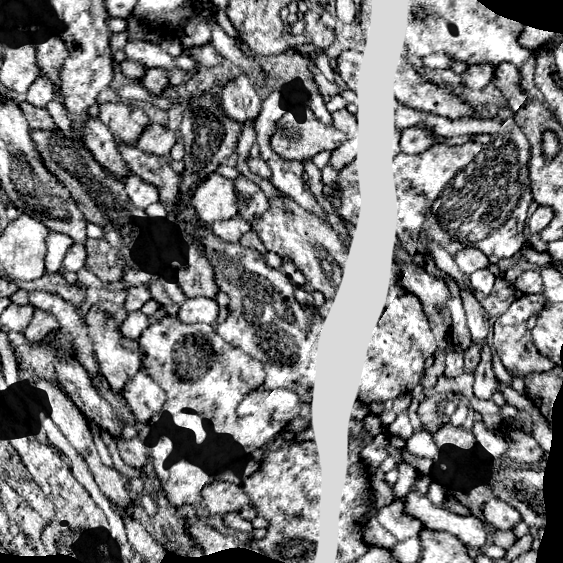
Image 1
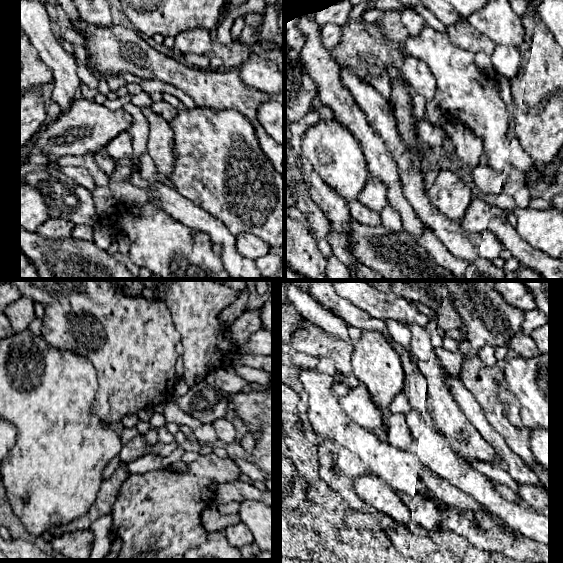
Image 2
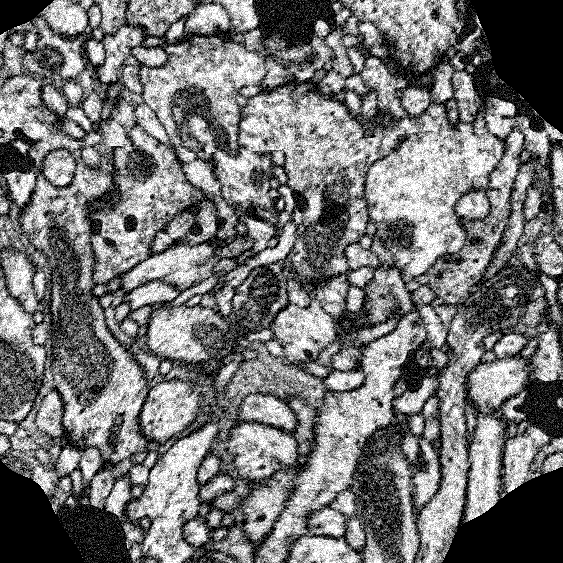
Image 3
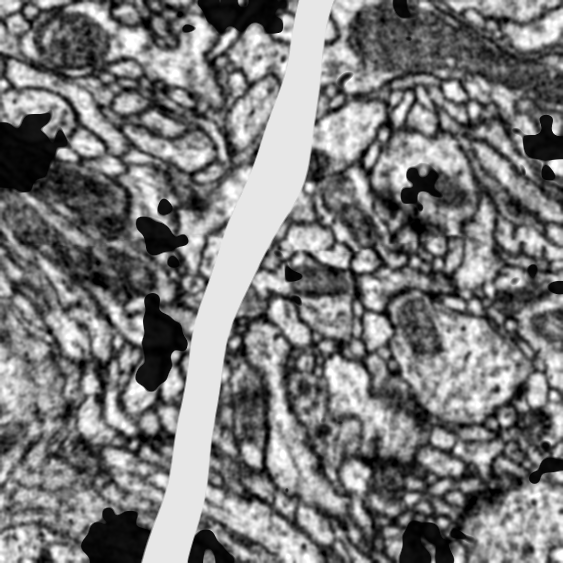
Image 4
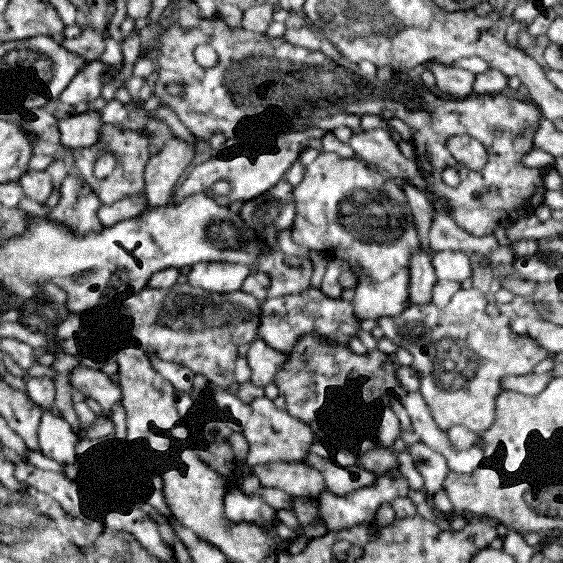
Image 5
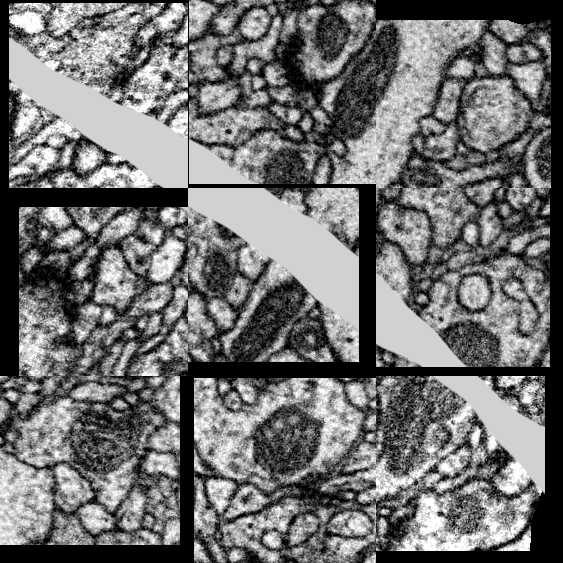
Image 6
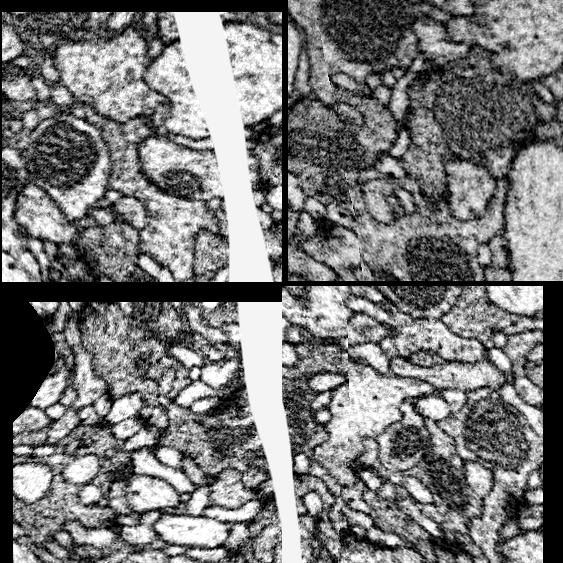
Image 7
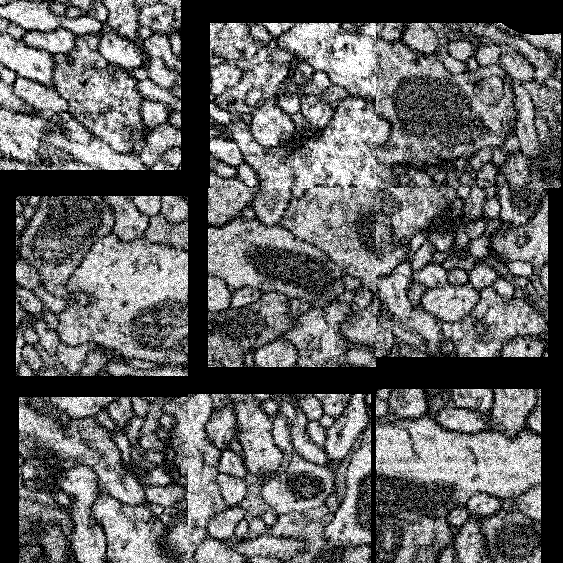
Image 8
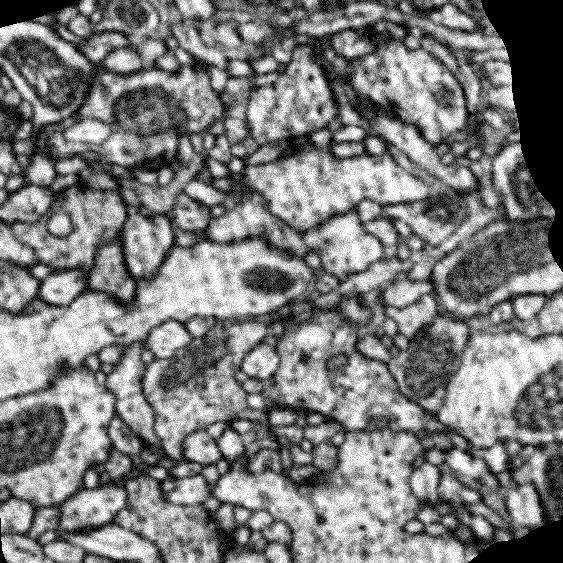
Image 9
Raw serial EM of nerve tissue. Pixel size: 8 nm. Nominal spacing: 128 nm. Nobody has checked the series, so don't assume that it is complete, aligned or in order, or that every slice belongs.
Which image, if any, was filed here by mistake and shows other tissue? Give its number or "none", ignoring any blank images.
7

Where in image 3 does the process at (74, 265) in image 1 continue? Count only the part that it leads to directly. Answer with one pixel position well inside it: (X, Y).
(410, 402)

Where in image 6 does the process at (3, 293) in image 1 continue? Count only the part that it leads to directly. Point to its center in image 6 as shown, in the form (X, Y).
(254, 24)

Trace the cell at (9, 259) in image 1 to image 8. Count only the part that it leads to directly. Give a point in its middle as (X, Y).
(40, 98)

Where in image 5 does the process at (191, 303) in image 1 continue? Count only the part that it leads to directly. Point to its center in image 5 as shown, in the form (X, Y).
(265, 362)

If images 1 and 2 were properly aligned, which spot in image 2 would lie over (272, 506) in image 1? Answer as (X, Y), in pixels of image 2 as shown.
(131, 523)

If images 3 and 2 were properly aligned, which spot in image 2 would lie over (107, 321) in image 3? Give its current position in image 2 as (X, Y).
(133, 88)

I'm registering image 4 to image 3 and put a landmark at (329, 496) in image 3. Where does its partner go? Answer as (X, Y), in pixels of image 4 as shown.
(122, 160)

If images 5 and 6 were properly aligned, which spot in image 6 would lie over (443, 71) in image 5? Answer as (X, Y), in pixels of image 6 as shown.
(379, 540)

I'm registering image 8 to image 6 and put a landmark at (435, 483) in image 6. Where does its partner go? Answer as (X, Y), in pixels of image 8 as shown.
(532, 77)

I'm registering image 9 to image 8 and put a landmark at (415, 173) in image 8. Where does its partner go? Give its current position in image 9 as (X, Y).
(157, 176)

